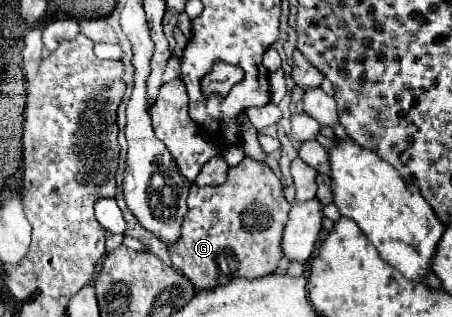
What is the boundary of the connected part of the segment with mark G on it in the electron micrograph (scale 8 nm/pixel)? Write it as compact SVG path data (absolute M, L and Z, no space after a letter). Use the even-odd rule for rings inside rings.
M244 157L236 167L230 167L226 183L218 187L190 187L188 213L182 221L182 239L178 239L174 247L168 247L170 261L198 289L214 289L216 285L230 283L234 275L246 279L270 275L282 259L282 231L286 227L288 213L290 203L282 193L280 179L272 173L268 165Z

